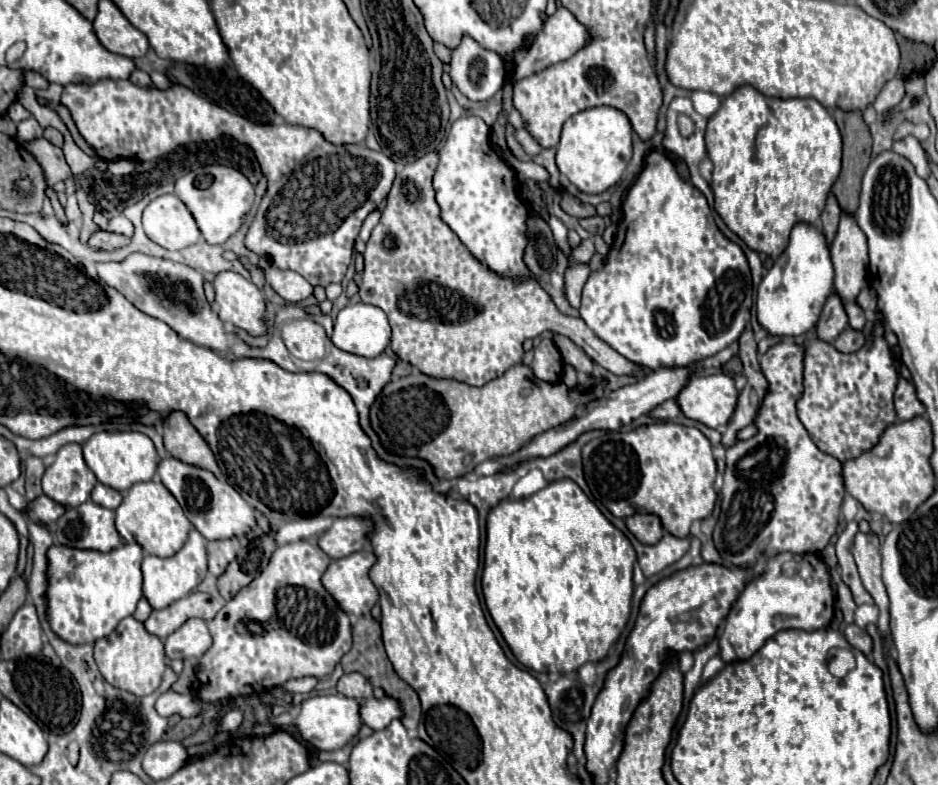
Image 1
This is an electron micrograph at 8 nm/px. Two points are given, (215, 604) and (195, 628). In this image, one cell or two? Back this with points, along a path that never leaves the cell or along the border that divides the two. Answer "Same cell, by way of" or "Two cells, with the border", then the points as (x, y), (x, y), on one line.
Two cells, with the border (164, 640), (172, 632), (179, 629), (187, 619), (199, 618), (208, 622)

